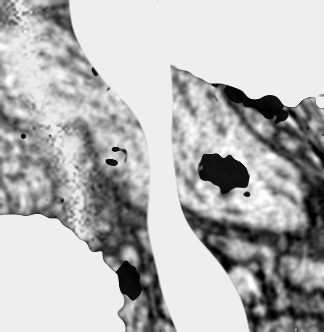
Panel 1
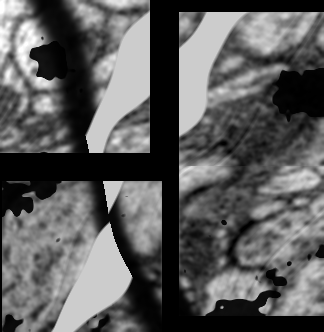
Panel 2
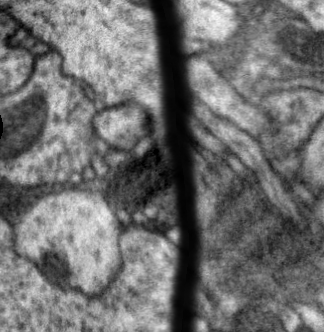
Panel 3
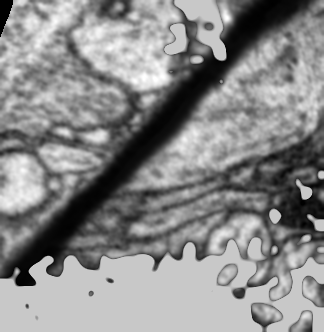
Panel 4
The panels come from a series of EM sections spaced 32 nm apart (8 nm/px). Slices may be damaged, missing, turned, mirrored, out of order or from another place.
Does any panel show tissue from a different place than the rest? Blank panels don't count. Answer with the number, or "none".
none

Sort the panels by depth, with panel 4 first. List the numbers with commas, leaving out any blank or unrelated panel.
4, 2, 3, 1

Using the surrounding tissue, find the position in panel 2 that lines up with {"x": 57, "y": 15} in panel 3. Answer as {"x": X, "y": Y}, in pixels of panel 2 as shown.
{"x": 41, "y": 292}

